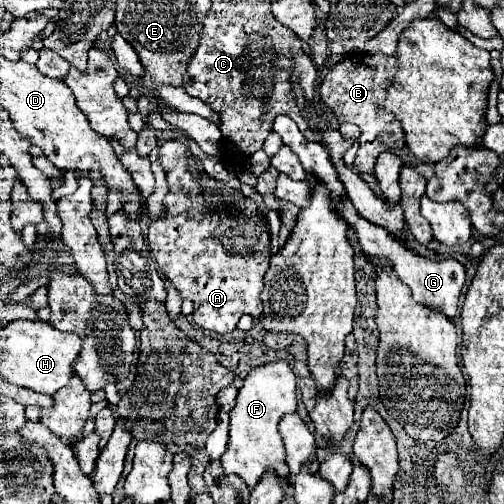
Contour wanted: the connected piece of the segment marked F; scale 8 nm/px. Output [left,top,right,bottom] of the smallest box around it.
[222,359,296,487]

